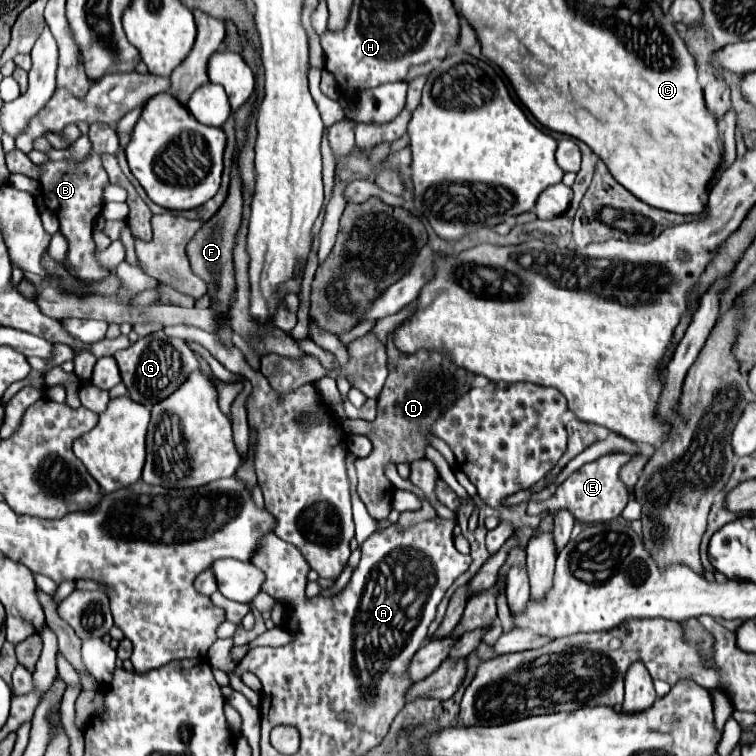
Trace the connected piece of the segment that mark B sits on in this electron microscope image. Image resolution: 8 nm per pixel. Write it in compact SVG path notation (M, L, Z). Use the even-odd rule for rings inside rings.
M91 126L89 138L93 144L93 152L87 158L87 162L75 164L75 162L47 162L41 164L41 188L43 198L47 202L47 208L55 212L55 216L61 222L61 234L65 236L69 248L67 248L67 262L77 268L69 268L69 274L87 280L87 282L99 282L111 272L107 268L91 268L95 266L95 242L93 242L93 222L97 214L103 208L103 188L109 182L105 168L101 166L99 154L117 154L119 150L119 138L111 126Z

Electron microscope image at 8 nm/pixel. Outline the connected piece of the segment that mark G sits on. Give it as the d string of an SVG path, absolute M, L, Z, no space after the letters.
M161 330L139 338L125 350L119 350L115 354L115 360L119 364L123 384L129 390L129 398L143 406L153 406L155 402L161 402L163 398L173 394L187 380L187 376L199 368L199 362L189 346L183 340L171 338Z

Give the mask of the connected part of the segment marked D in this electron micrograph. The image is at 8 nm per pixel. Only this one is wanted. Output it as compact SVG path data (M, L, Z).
M391 334L387 336L387 354L389 354L389 378L387 378L387 382L385 382L385 386L379 394L379 400L377 400L377 418L373 422L365 422L365 424L361 424L361 420L345 420L343 422L343 430L347 434L363 434L373 442L373 452L367 458L357 458L355 468L357 468L357 478L359 478L359 484L357 484L359 498L363 500L363 504L367 506L367 512L375 520L383 520L383 518L389 516L391 500L393 500L393 492L395 492L395 486L385 476L385 466L389 462L393 462L393 464L401 464L401 462L411 464L415 460L425 458L425 448L429 446L429 436L433 436L435 420L449 406L453 406L455 400L459 400L465 392L471 390L471 382L475 378L473 372L467 372L465 368L457 366L449 358L449 354L445 354L441 350L439 352L437 350L417 350L415 354L401 352L393 344Z

